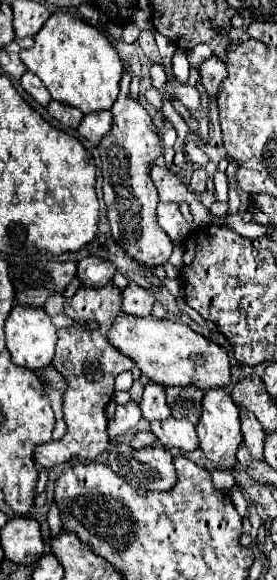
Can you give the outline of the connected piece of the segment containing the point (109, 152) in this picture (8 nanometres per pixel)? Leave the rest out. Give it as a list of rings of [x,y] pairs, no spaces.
[[[124,72],[120,82],[120,94],[111,109],[112,114],[120,116],[120,119],[114,119],[112,130],[98,144],[104,178],[102,190],[114,242],[138,264],[146,268],[156,268],[166,264],[174,250],[170,236],[156,224],[158,192],[150,178],[152,162],[156,162],[162,156],[164,148],[154,120],[150,118],[146,108],[130,95],[130,81],[130,75]]]

